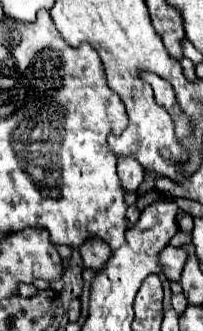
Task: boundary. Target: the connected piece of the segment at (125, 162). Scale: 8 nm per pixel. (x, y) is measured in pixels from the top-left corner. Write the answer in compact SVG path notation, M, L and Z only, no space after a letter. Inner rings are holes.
M129 156L117 158L117 170L119 170L119 180L127 192L137 190L145 178L145 168L135 158Z

